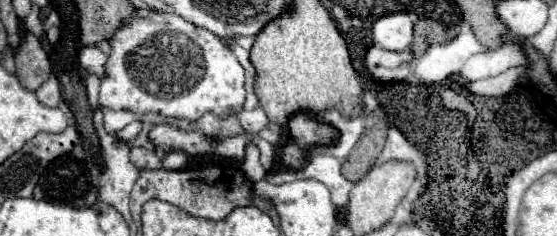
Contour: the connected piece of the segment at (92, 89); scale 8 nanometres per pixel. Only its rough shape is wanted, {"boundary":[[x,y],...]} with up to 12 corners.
{"boundary":[[88,77],[88,99],[92,111],[98,109],[100,79]]}

